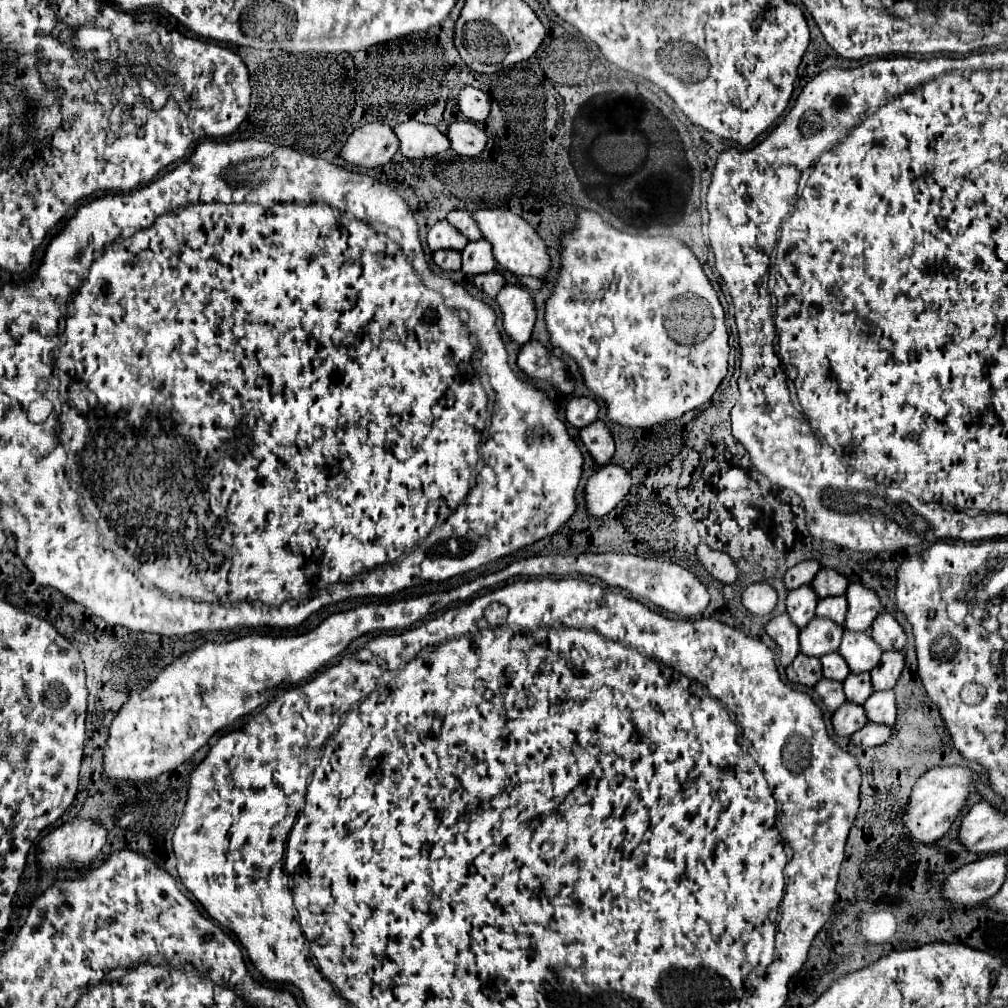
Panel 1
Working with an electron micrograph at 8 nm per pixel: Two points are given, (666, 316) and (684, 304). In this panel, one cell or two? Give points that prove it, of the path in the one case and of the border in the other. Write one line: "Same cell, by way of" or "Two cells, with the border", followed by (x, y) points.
Same cell, by way of (672, 307)

